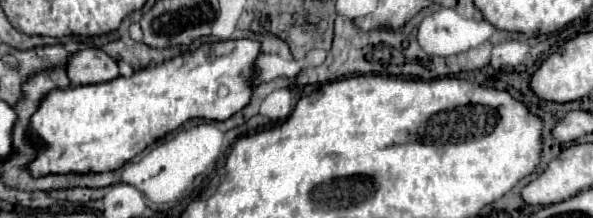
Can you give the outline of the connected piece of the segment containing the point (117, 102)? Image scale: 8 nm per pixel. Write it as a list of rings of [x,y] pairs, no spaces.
[[[250,38],[200,44],[194,52],[170,58],[154,68],[142,68],[130,78],[118,76],[110,82],[90,86],[70,86],[66,90],[52,90],[42,106],[36,110],[30,132],[40,142],[36,162],[30,164],[34,176],[42,174],[68,174],[68,172],[110,172],[122,168],[136,154],[146,150],[164,134],[174,132],[178,126],[192,118],[204,120],[228,120],[252,100],[256,78],[256,56],[260,56],[260,42]]]

